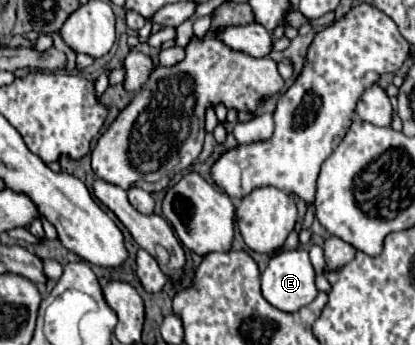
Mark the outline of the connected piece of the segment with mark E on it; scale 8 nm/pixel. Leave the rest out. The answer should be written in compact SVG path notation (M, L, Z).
M296 248L296 250L284 250L280 254L276 254L266 270L262 272L262 296L272 304L276 306L278 310L284 310L284 312L296 312L300 310L302 306L310 304L316 294L318 294L318 288L314 284L314 278L316 278L316 272L312 268L312 262L308 258L308 250L306 248Z

